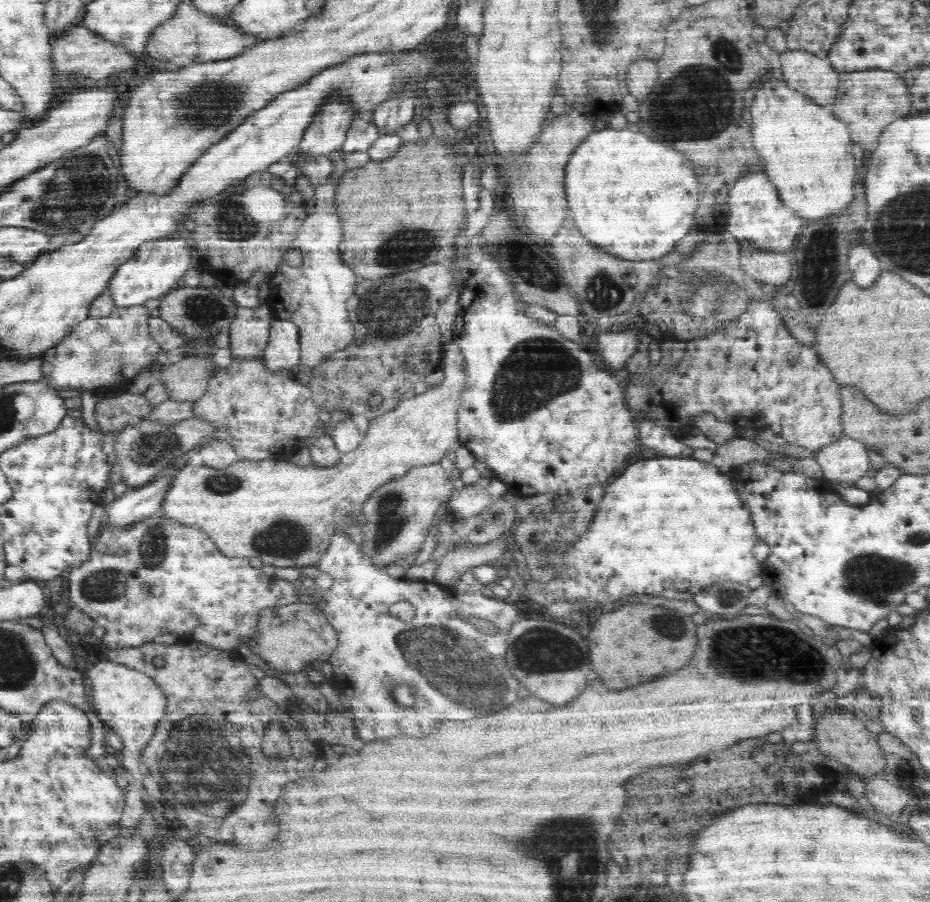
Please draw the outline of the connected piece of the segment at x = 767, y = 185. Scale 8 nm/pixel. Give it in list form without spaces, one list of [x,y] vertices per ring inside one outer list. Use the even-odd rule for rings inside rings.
[[[766,172],[740,176],[728,191],[729,214],[726,229],[729,234],[738,239],[740,246],[754,245],[758,249],[771,253],[790,253],[793,250],[798,234],[803,233],[800,232],[802,220],[780,199],[776,185],[772,183],[772,179],[766,175]]]

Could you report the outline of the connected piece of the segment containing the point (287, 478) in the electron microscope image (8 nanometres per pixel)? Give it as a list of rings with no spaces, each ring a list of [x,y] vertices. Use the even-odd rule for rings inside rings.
[[[454,339],[446,345],[444,351],[444,358],[442,360],[442,369],[444,371],[444,379],[437,385],[433,385],[428,388],[426,392],[422,394],[412,394],[406,399],[400,401],[396,408],[392,409],[392,412],[387,412],[383,416],[378,416],[372,420],[368,430],[364,433],[364,438],[361,444],[358,444],[356,450],[348,452],[348,454],[342,454],[340,462],[330,466],[330,468],[318,468],[313,464],[305,467],[298,467],[294,465],[286,458],[272,458],[264,459],[259,461],[251,461],[248,459],[239,459],[230,466],[224,468],[212,468],[206,465],[193,466],[189,462],[184,464],[182,468],[173,476],[172,482],[164,495],[164,500],[161,502],[161,511],[166,519],[173,520],[182,526],[196,526],[200,530],[204,530],[212,542],[216,544],[216,548],[220,550],[224,556],[228,558],[234,558],[234,556],[240,556],[240,558],[259,558],[263,565],[272,565],[275,568],[289,568],[289,567],[312,567],[316,566],[320,562],[320,557],[324,556],[324,553],[328,550],[330,541],[332,540],[333,534],[337,531],[344,531],[350,539],[356,544],[361,545],[364,538],[362,526],[355,525],[352,521],[352,517],[349,517],[349,512],[354,512],[355,515],[362,515],[362,505],[364,501],[374,492],[380,485],[386,484],[389,480],[402,476],[405,472],[408,472],[414,467],[423,467],[429,464],[439,463],[446,450],[453,450],[456,452],[460,448],[461,444],[459,441],[459,434],[457,429],[457,415],[458,408],[460,406],[460,394],[464,392],[466,388],[466,369],[464,364],[464,357],[461,354],[461,349],[457,347]]]

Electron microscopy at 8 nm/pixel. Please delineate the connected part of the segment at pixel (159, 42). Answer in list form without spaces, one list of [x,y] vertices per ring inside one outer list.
[[[180,4],[172,18],[159,24],[146,43],[146,52],[152,58],[160,60],[161,64],[172,62],[176,66],[189,67],[191,64],[205,63],[215,60],[226,60],[238,56],[245,48],[260,42],[255,36],[248,36],[237,25],[223,24],[205,14],[190,4]]]

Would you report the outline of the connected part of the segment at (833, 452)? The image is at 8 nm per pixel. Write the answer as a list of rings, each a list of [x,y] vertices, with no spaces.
[[[844,436],[816,451],[815,460],[823,470],[824,480],[828,480],[830,484],[835,481],[843,483],[858,482],[862,476],[866,476],[866,472],[870,469],[868,449],[865,444]]]

